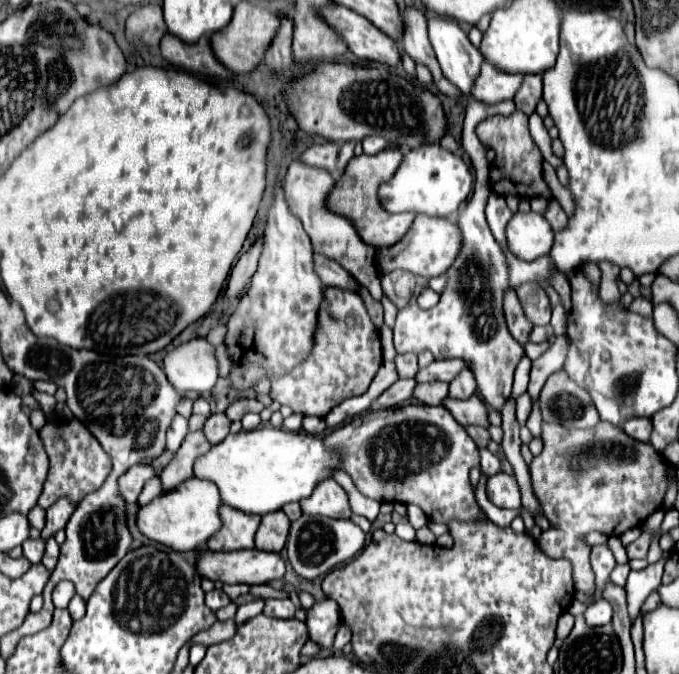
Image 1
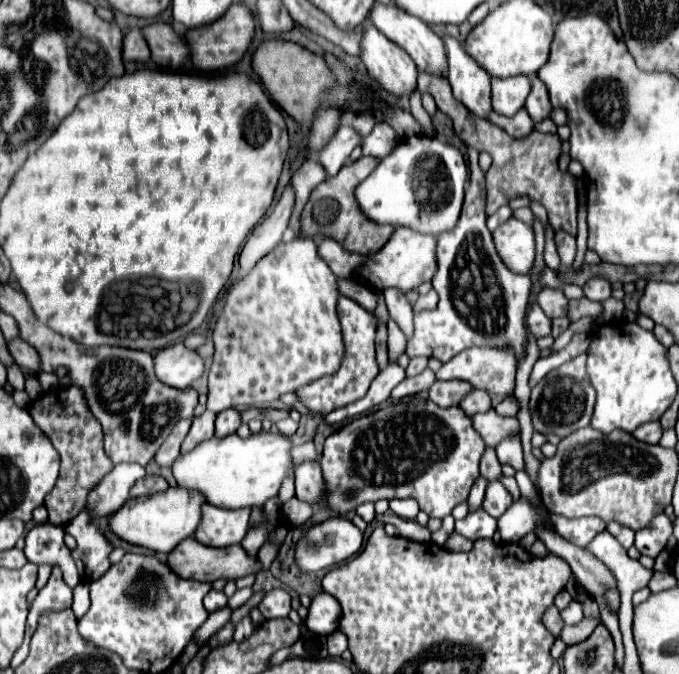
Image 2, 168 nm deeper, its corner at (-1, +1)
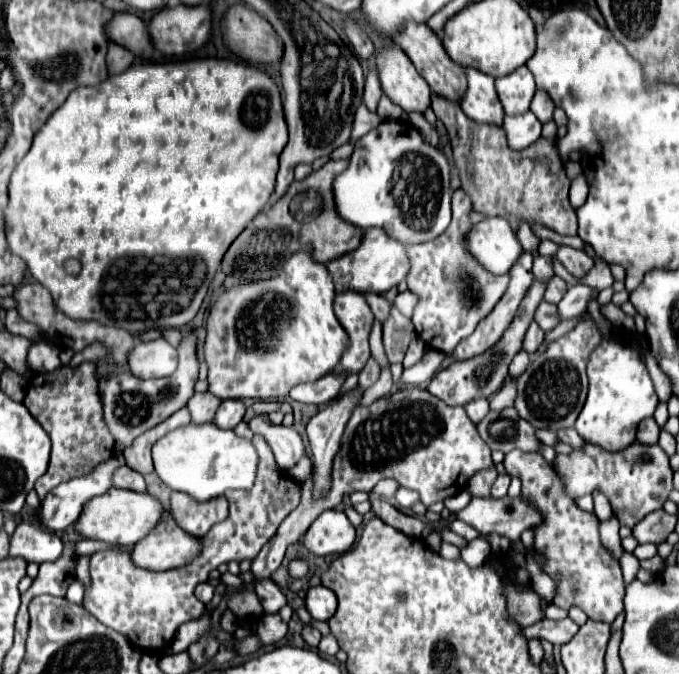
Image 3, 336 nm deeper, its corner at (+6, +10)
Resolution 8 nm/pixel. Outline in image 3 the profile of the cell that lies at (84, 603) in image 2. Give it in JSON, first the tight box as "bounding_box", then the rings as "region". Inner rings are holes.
{"bounding_box":[67,580,83,604],"region":[[[75,580],[71,586],[69,586],[69,590],[67,590],[67,600],[69,602],[73,602],[73,604],[81,604],[81,600],[83,600],[83,584],[79,582],[79,580]]]}

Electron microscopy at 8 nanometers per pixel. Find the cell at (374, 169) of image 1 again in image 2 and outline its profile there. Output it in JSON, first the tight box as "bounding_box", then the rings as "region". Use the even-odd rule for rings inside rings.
{"bounding_box":[302,157,394,255],"region":[[[360,157],[358,161],[344,165],[336,177],[330,177],[324,183],[320,183],[320,187],[316,187],[316,191],[310,195],[310,201],[302,211],[302,235],[312,237],[312,239],[316,239],[318,235],[334,237],[348,251],[354,251],[360,255],[364,255],[364,253],[372,255],[380,247],[384,247],[384,243],[394,233],[394,227],[380,225],[380,223],[374,223],[372,219],[368,219],[362,213],[362,209],[354,197],[354,189],[356,189],[356,185],[360,185],[360,179],[366,179],[378,167],[378,163],[380,163],[378,157]]]}

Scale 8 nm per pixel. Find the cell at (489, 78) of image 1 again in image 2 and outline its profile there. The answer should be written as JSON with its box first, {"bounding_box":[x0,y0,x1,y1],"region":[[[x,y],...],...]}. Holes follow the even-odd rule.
{"bounding_box":[492,75,530,115],"region":[[[524,75],[498,79],[492,77],[492,109],[502,115],[514,115],[524,107],[524,101],[530,93],[530,79]]]}

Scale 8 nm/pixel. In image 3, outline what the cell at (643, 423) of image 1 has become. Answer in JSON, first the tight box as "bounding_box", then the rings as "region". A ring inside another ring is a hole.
{"bounding_box":[637,418,661,444],"region":[[[645,418],[639,424],[639,430],[637,430],[637,442],[641,442],[641,444],[657,444],[659,432],[661,432],[661,428],[657,426],[655,418]]]}

